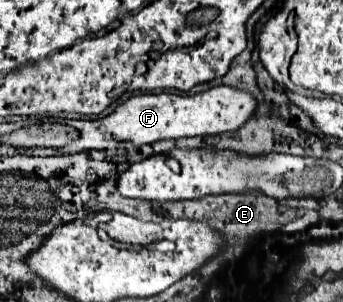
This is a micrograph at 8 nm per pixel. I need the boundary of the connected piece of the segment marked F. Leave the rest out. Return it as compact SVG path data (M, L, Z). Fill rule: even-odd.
M214 86L206 92L198 94L174 94L169 92L139 94L122 102L112 114L100 120L68 120L70 126L80 130L80 138L64 148L54 150L56 156L64 154L80 154L86 150L100 150L104 136L112 134L118 142L132 142L132 146L152 144L164 138L184 138L184 136L216 136L222 132L238 130L254 112L256 100L232 86ZM100 142L100 144L98 144Z

